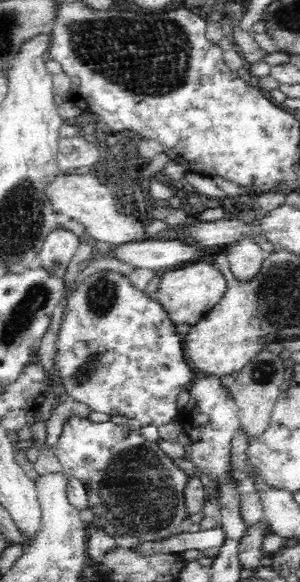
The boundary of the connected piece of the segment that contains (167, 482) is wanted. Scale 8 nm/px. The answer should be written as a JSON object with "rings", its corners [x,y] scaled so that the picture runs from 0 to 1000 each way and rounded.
{"rings":[[[237,713],[210,727],[183,780],[223,814],[280,828],[297,844],[340,845],[330,854],[297,857],[297,875],[343,881],[357,899],[383,905],[387,916],[457,921],[470,931],[537,926],[607,912],[600,904],[627,888],[613,837],[630,818],[583,797],[577,787],[537,775],[527,759],[490,758],[463,741],[437,741],[423,727],[377,727],[370,722],[317,727],[293,715]]]}

